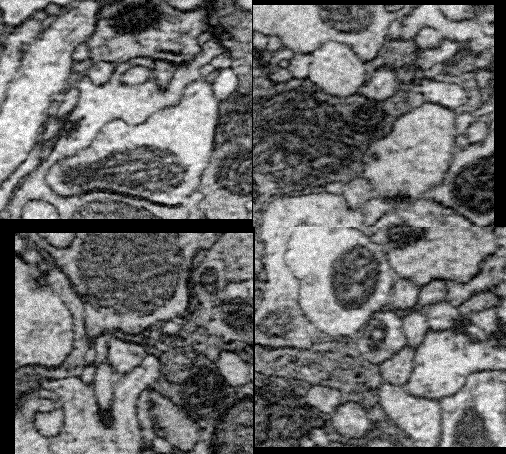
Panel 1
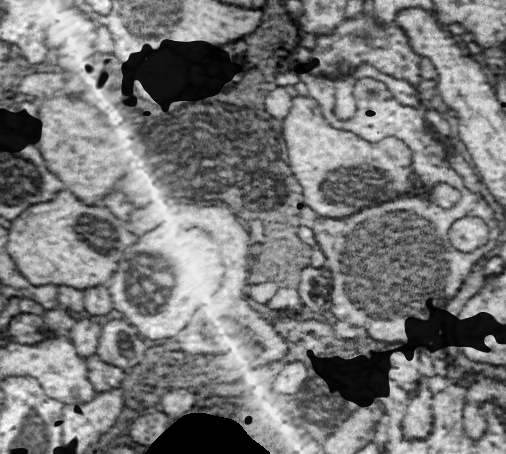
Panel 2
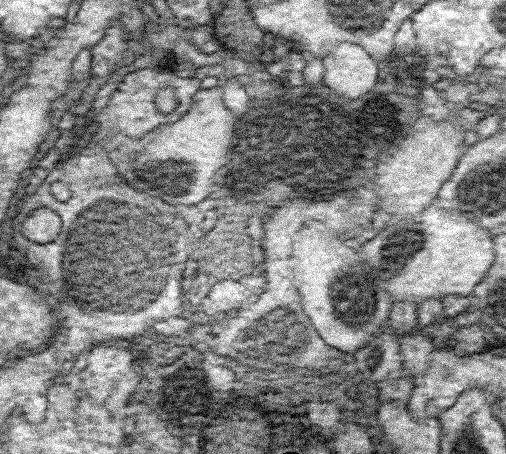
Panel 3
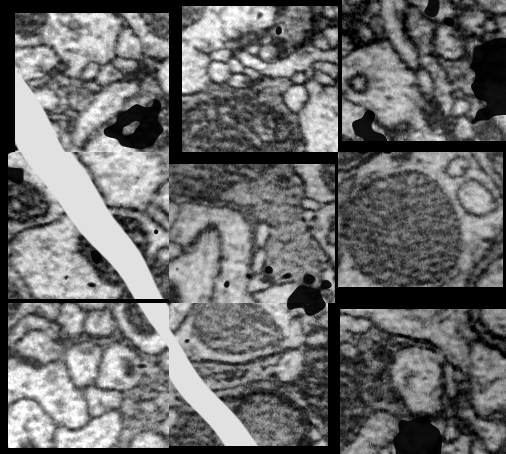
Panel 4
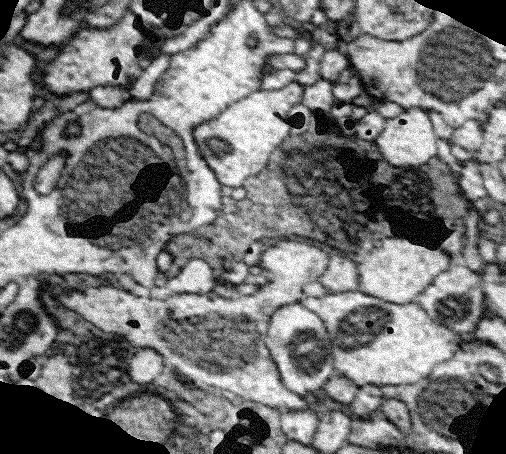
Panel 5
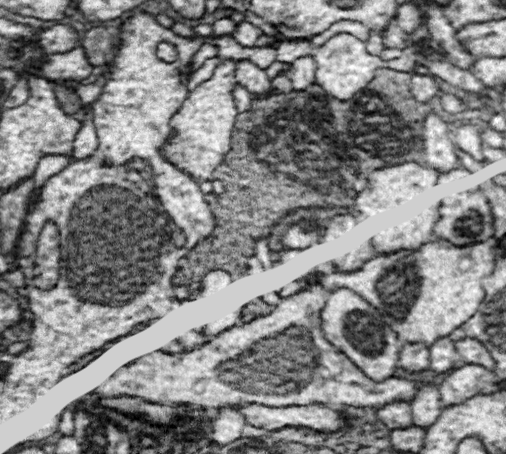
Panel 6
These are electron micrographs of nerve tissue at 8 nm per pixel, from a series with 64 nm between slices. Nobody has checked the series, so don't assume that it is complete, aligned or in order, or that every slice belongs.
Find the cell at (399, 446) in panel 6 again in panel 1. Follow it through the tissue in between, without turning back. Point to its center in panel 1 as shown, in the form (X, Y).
(397, 372)

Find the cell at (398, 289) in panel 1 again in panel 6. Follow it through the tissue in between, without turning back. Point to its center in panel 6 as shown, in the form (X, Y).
(415, 358)

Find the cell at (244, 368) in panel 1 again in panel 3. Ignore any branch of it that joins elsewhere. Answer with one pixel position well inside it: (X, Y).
(219, 378)

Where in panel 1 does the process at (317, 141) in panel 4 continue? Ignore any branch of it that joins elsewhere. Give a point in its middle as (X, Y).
(188, 131)

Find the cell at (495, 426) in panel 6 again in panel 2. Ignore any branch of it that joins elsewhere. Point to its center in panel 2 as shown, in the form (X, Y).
(53, 363)

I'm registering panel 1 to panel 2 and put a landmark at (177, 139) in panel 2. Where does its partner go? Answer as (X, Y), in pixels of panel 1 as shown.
(320, 135)

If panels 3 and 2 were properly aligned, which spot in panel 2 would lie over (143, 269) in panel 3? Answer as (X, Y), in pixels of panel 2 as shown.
(367, 277)

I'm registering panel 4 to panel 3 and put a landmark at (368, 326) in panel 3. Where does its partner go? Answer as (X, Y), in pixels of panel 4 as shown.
(135, 326)

